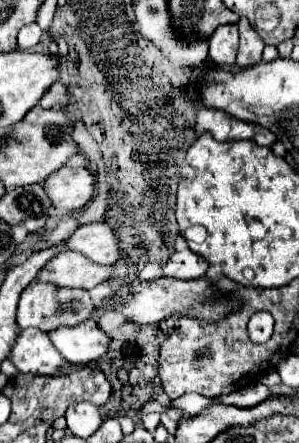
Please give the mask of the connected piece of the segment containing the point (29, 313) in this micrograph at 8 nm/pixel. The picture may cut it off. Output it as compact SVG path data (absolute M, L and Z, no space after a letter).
M29 284L29 288L25 288L25 292L21 294L19 300L19 308L17 308L17 324L21 330L25 328L39 328L43 332L51 332L53 328L59 326L73 326L81 320L91 318L95 306L91 304L89 292L87 290L61 290L61 288L53 288L53 284Z

